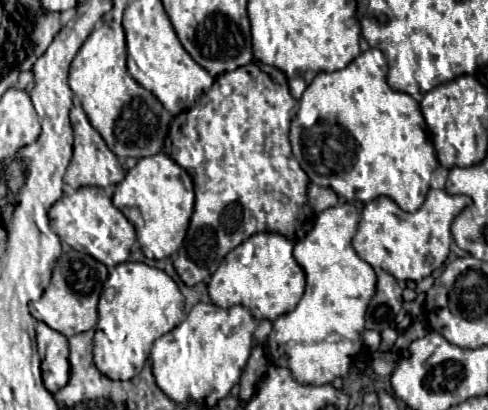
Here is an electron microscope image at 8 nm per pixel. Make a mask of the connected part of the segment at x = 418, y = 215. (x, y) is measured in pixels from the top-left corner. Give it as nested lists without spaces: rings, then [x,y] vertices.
[[[430,190],[420,210],[416,210],[412,216],[404,216],[404,212],[390,198],[380,196],[364,206],[352,246],[362,260],[374,268],[390,272],[396,280],[420,282],[422,278],[430,276],[432,270],[440,268],[448,258],[452,242],[450,224],[458,212],[470,204],[472,200],[464,194],[452,196],[444,190]]]

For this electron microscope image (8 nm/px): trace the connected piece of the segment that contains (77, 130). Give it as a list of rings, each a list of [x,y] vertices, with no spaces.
[[[78,102],[70,110],[70,122],[74,128],[74,156],[70,160],[66,174],[64,174],[64,182],[72,188],[80,188],[80,186],[106,188],[110,184],[118,184],[124,178],[124,170],[122,170],[118,158],[114,156],[114,152],[108,150],[102,136],[90,126],[90,122],[88,122],[88,118],[86,118],[86,114]]]

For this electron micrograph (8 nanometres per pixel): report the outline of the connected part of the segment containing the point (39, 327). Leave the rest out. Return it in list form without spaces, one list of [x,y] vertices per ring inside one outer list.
[[[43,322],[36,324],[35,332],[38,354],[42,358],[42,380],[46,390],[54,394],[58,388],[66,386],[66,380],[70,376],[66,336]]]

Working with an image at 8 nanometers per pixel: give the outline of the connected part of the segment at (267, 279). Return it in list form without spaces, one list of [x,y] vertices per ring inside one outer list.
[[[254,234],[230,250],[208,282],[208,296],[220,308],[242,304],[258,320],[276,320],[296,308],[302,298],[306,278],[292,256],[292,242],[280,234]]]

